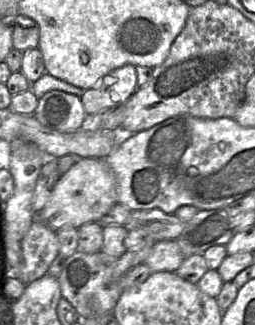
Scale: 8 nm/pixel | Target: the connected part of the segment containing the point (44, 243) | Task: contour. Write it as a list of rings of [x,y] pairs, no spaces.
[[[34,220],[29,231],[21,240],[23,254],[20,281],[25,285],[45,276],[59,254],[56,231],[39,220]]]

